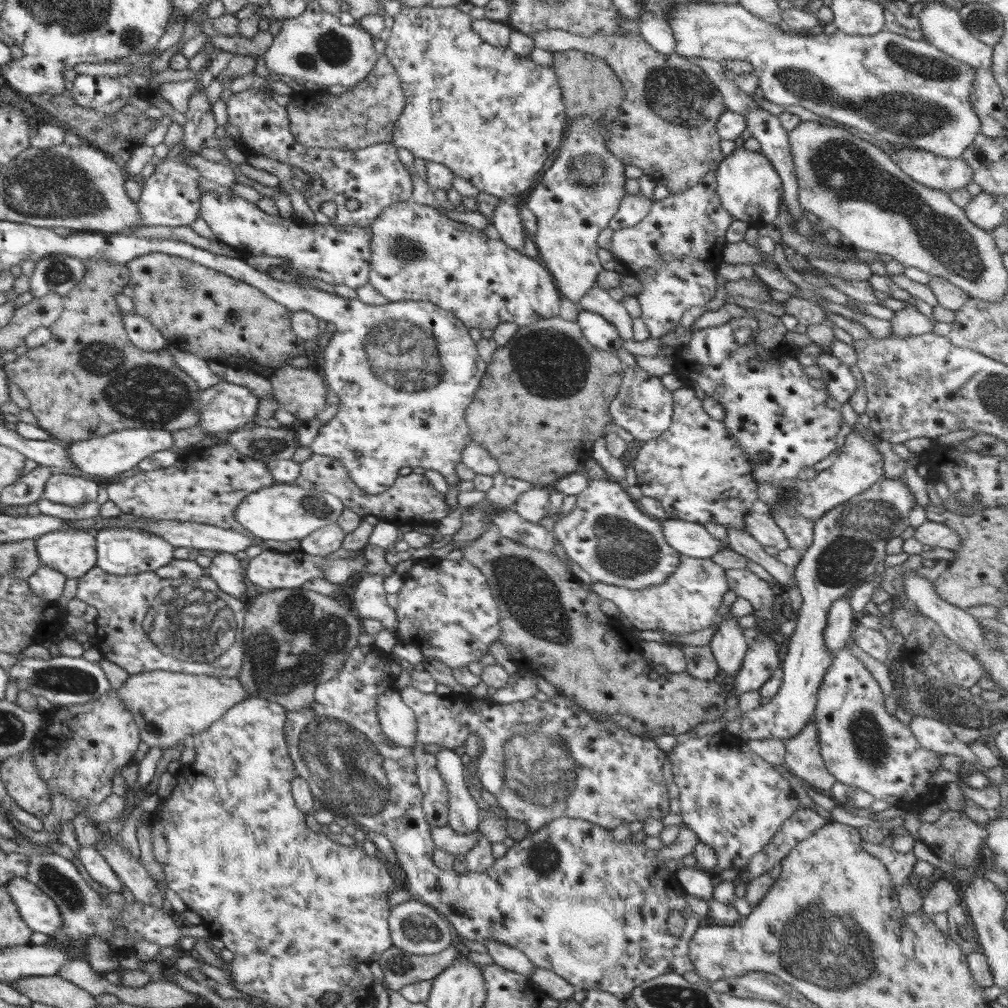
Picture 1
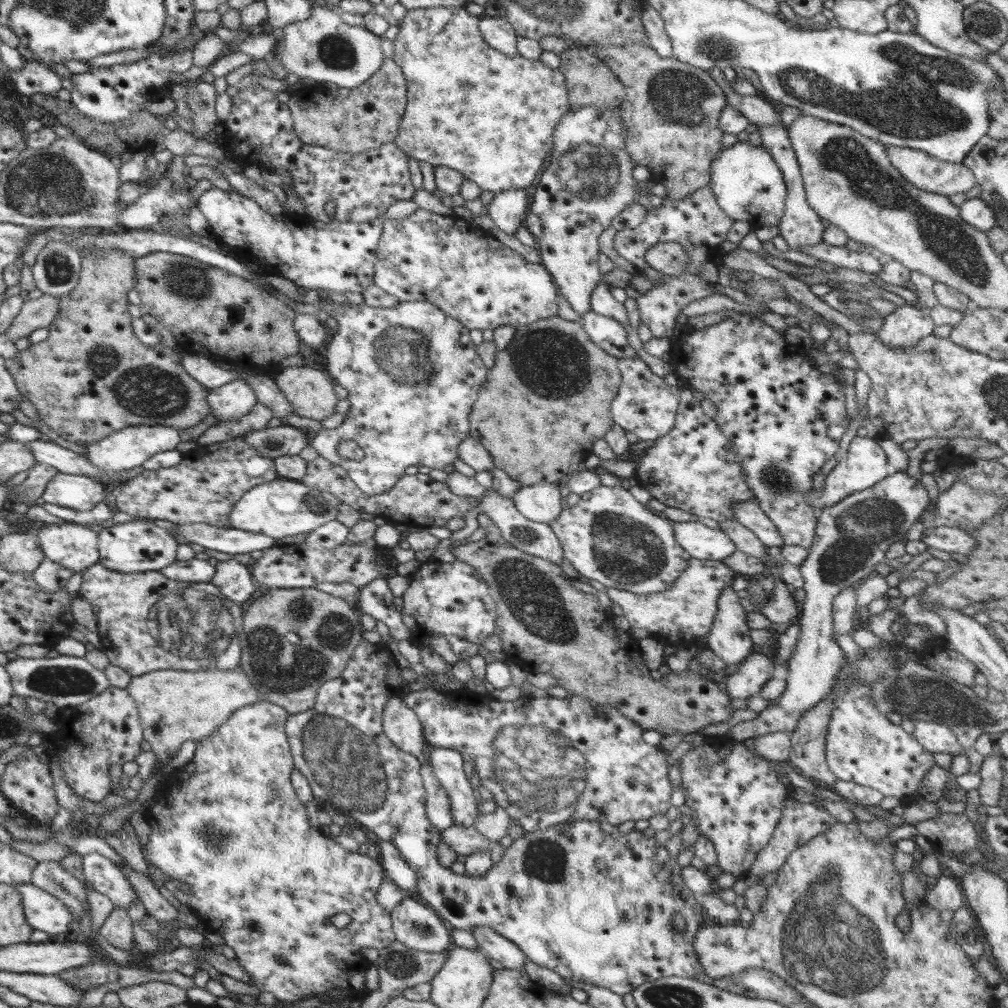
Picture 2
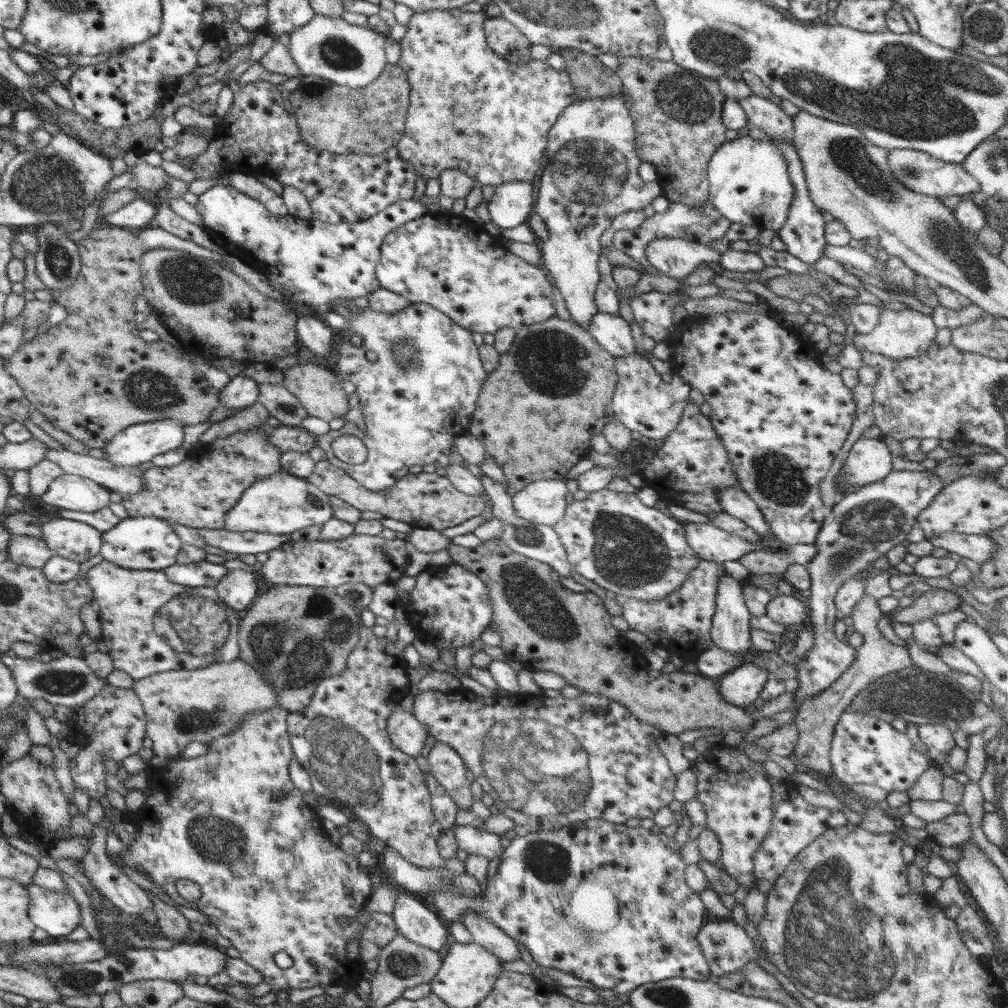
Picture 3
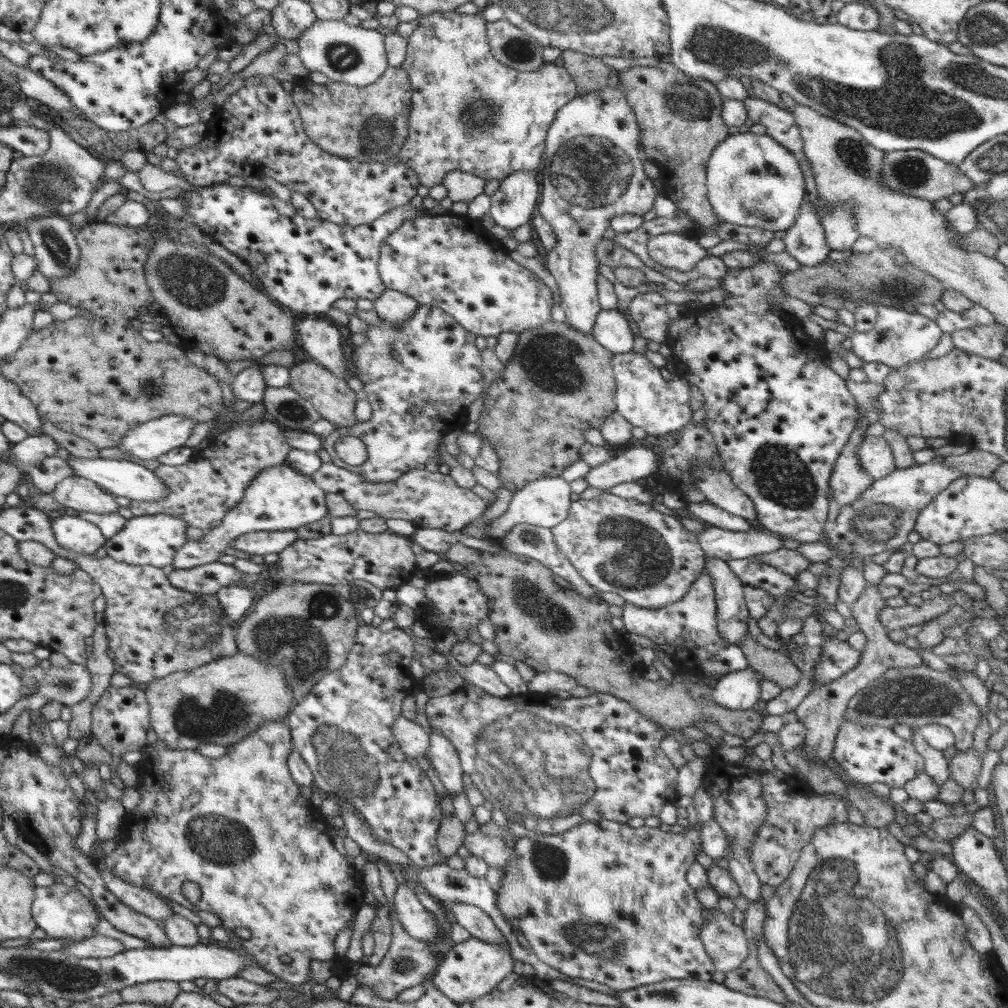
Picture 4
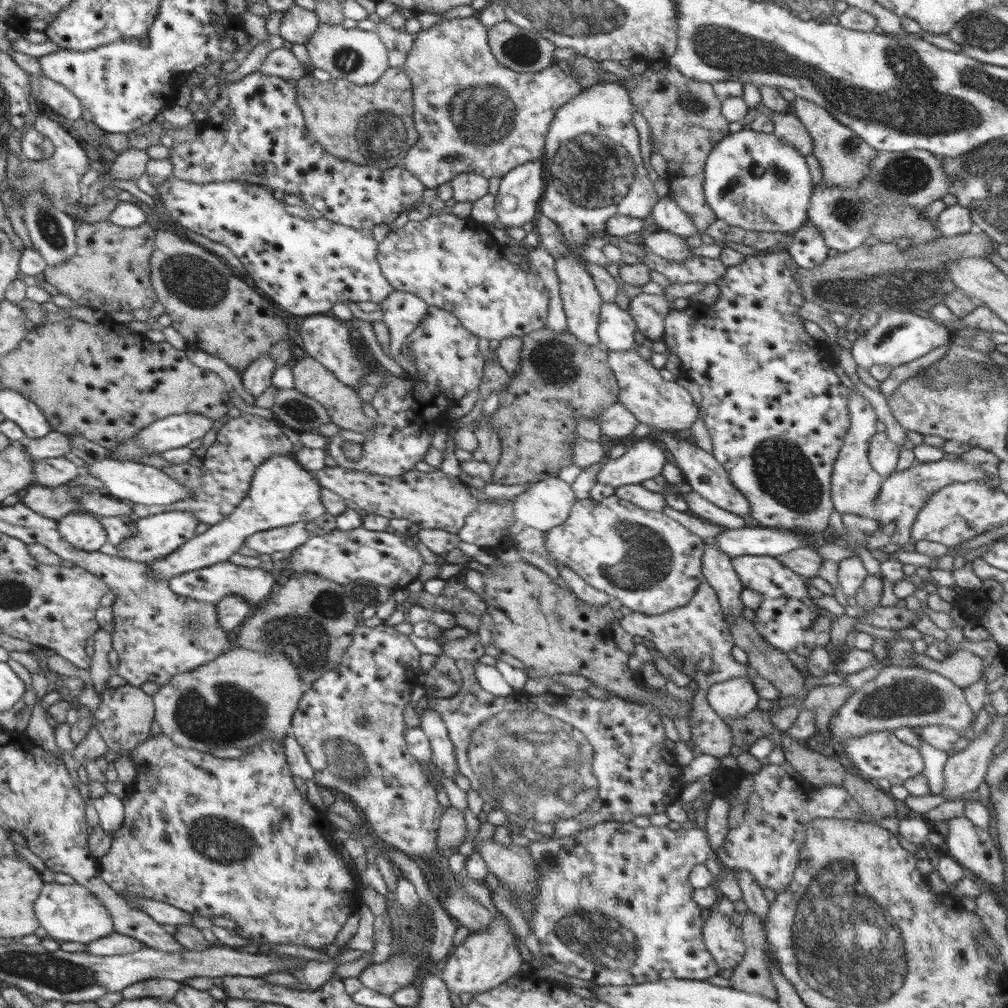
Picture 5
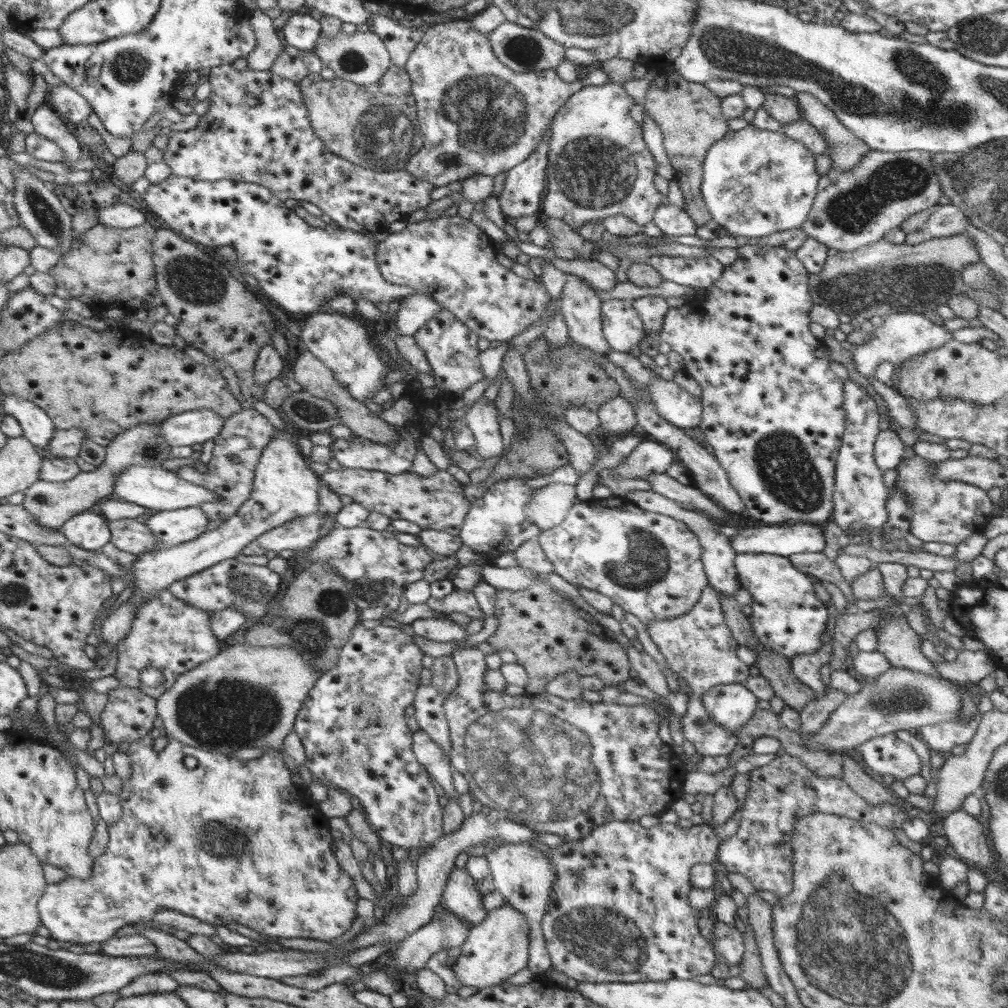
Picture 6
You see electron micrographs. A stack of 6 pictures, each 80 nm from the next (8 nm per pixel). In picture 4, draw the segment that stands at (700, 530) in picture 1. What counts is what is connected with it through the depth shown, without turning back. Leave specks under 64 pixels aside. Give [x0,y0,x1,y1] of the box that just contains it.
[694,524,790,563]

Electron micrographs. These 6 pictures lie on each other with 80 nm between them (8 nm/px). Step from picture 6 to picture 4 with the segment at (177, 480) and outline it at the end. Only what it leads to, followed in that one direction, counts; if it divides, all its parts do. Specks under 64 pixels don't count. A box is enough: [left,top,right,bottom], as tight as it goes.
[68,456,169,502]

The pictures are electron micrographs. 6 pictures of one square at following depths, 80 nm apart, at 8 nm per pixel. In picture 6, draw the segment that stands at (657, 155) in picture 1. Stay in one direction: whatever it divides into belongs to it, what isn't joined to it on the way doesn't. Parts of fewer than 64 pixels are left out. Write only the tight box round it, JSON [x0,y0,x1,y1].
[643,73,728,227]

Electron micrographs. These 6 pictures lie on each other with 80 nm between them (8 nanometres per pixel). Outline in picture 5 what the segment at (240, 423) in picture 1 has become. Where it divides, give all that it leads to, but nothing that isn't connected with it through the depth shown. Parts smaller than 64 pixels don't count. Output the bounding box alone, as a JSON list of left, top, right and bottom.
[240,355,276,399]

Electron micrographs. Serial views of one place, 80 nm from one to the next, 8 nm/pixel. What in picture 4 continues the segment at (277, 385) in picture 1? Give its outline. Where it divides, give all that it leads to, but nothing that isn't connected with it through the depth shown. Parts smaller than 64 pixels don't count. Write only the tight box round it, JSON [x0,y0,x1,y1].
[289,361,361,431]

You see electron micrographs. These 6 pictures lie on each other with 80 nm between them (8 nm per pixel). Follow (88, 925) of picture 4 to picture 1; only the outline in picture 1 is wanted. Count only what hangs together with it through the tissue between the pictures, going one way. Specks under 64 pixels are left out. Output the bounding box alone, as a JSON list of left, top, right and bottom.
[4,876,62,936]

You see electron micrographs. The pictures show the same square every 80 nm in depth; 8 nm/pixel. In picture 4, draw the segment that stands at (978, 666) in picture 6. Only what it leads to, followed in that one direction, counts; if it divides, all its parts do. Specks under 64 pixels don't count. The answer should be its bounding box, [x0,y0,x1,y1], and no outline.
[794,584,924,763]

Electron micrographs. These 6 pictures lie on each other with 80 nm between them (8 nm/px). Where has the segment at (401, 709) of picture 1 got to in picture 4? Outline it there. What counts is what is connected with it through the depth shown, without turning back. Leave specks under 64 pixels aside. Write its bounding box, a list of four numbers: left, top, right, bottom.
[391,715,429,758]

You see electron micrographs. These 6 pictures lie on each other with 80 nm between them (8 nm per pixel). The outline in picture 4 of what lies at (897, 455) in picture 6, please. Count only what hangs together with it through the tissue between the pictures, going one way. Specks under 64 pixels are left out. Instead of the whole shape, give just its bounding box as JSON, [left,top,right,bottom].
[857,436,897,481]

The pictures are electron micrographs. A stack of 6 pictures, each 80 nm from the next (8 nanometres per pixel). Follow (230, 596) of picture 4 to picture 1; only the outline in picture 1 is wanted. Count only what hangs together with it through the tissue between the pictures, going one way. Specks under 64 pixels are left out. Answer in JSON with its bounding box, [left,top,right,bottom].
[207,552,246,598]

